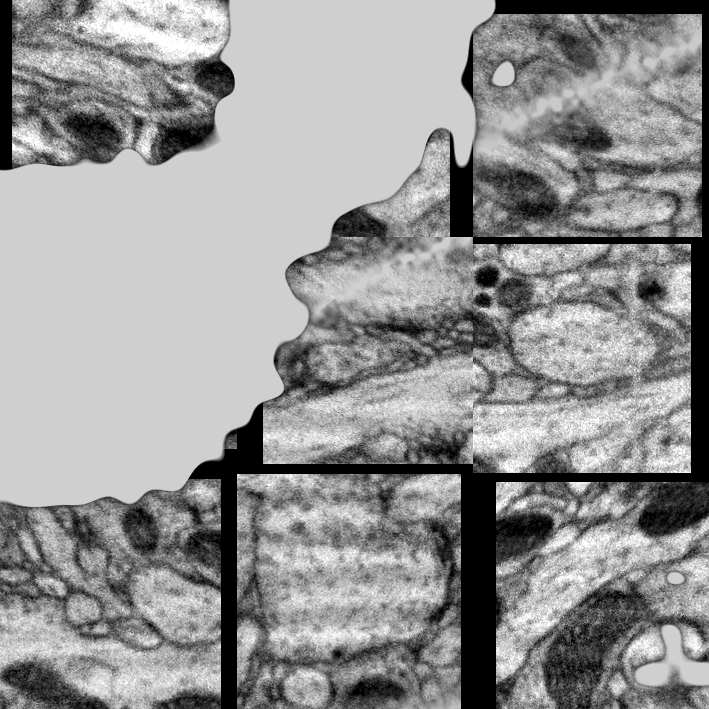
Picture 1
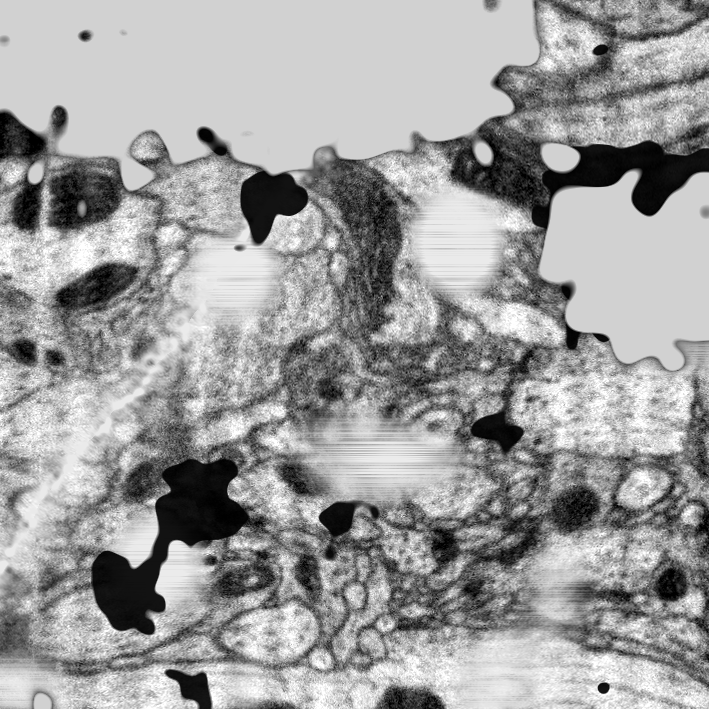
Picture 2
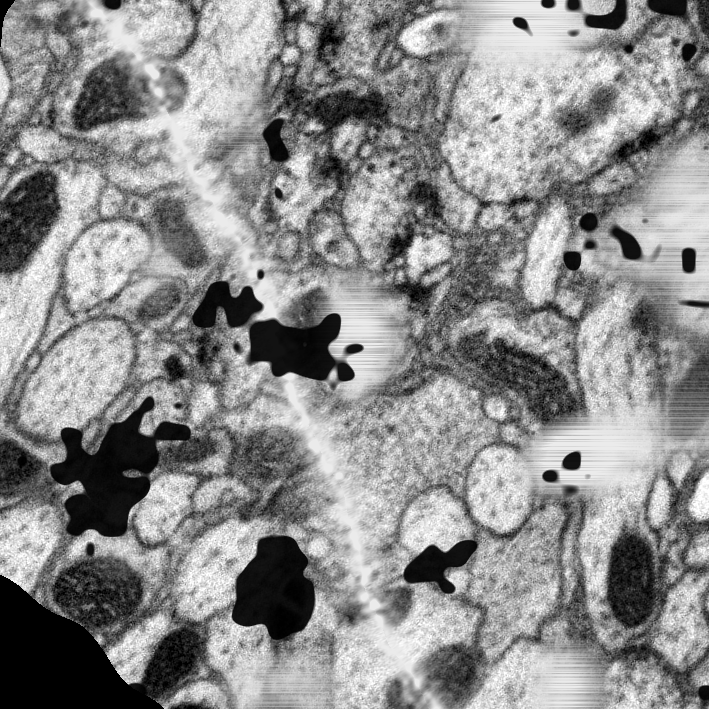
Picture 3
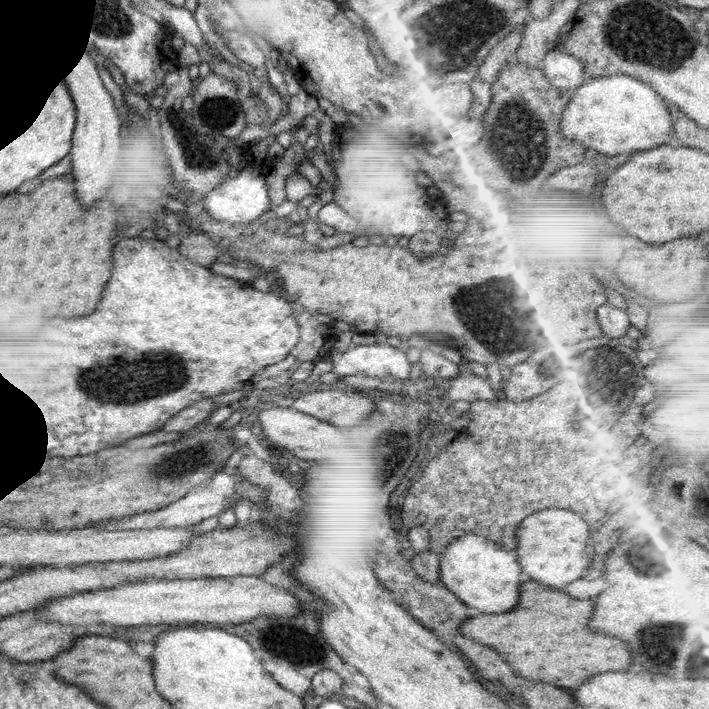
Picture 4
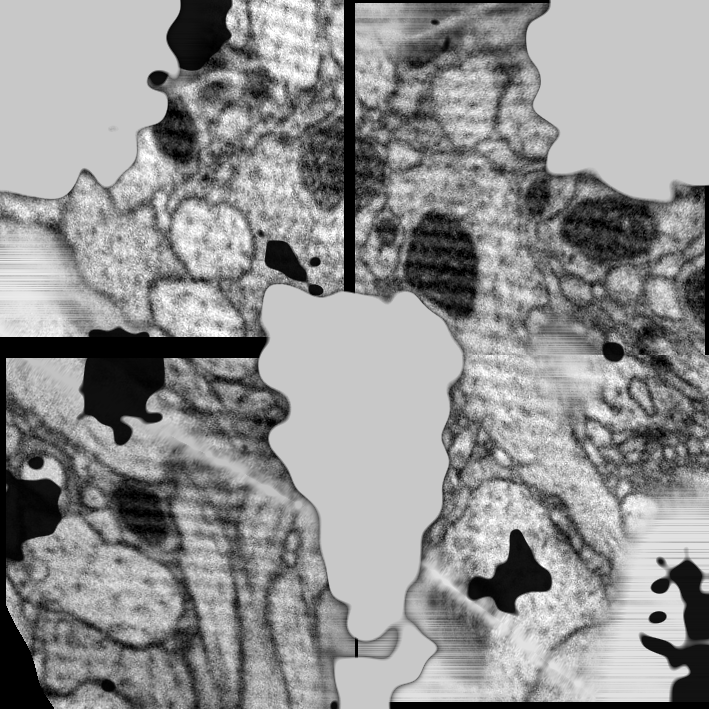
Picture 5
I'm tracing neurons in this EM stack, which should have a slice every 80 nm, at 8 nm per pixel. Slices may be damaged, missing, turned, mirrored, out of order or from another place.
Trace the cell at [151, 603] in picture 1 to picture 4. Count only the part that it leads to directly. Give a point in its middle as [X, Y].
[614, 114]

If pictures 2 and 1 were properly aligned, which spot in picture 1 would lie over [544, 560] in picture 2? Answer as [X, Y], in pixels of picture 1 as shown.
[425, 285]

